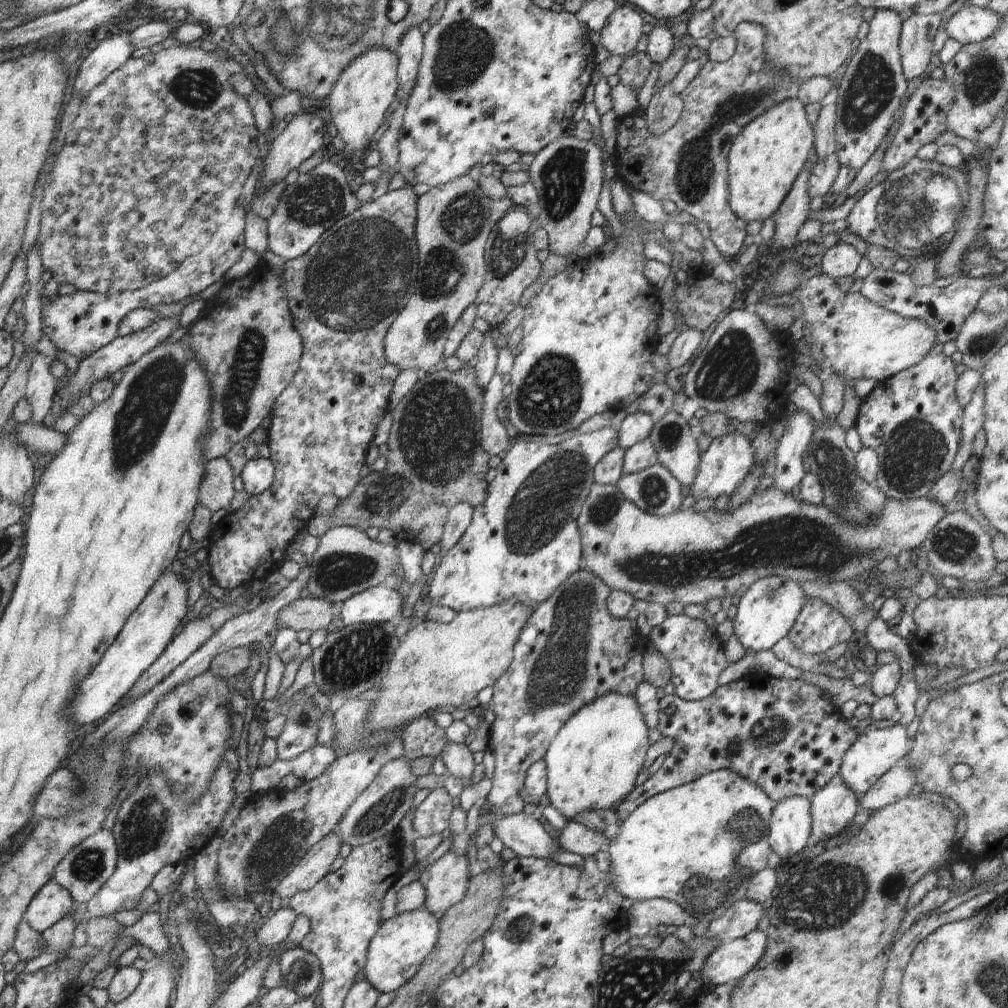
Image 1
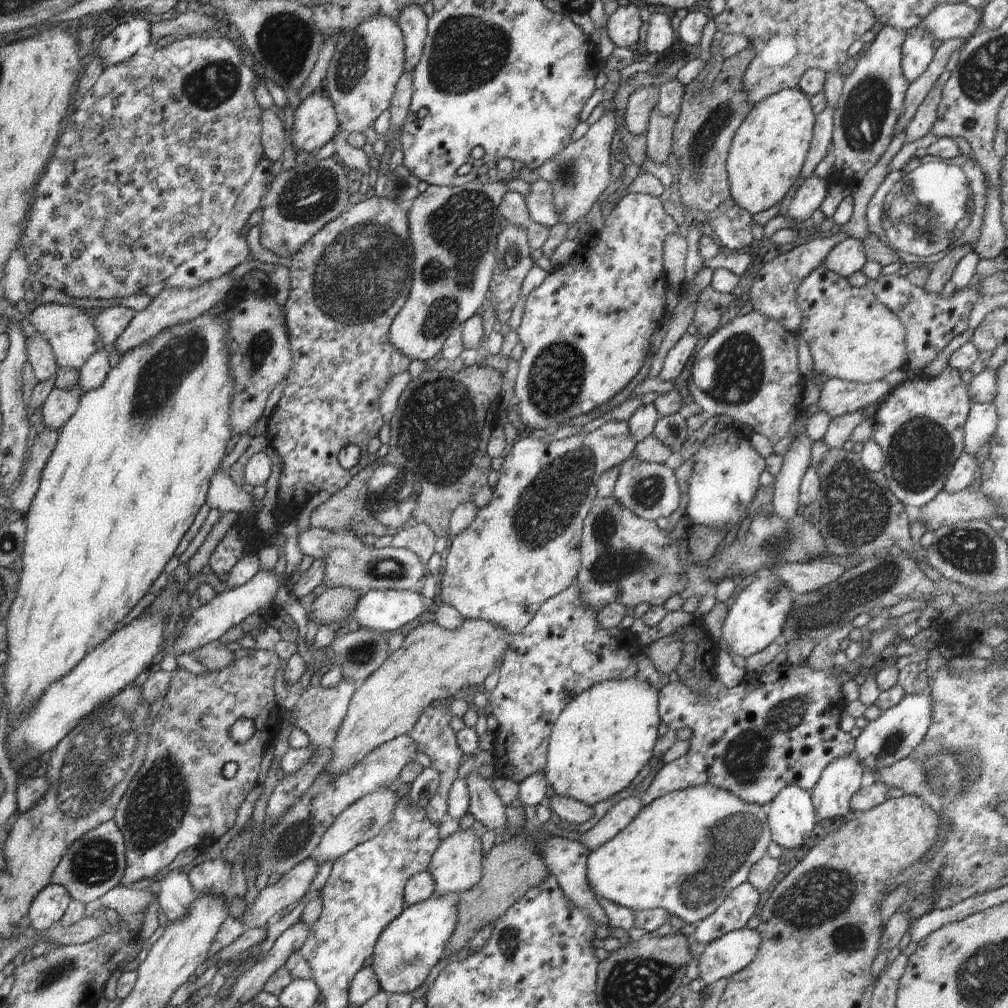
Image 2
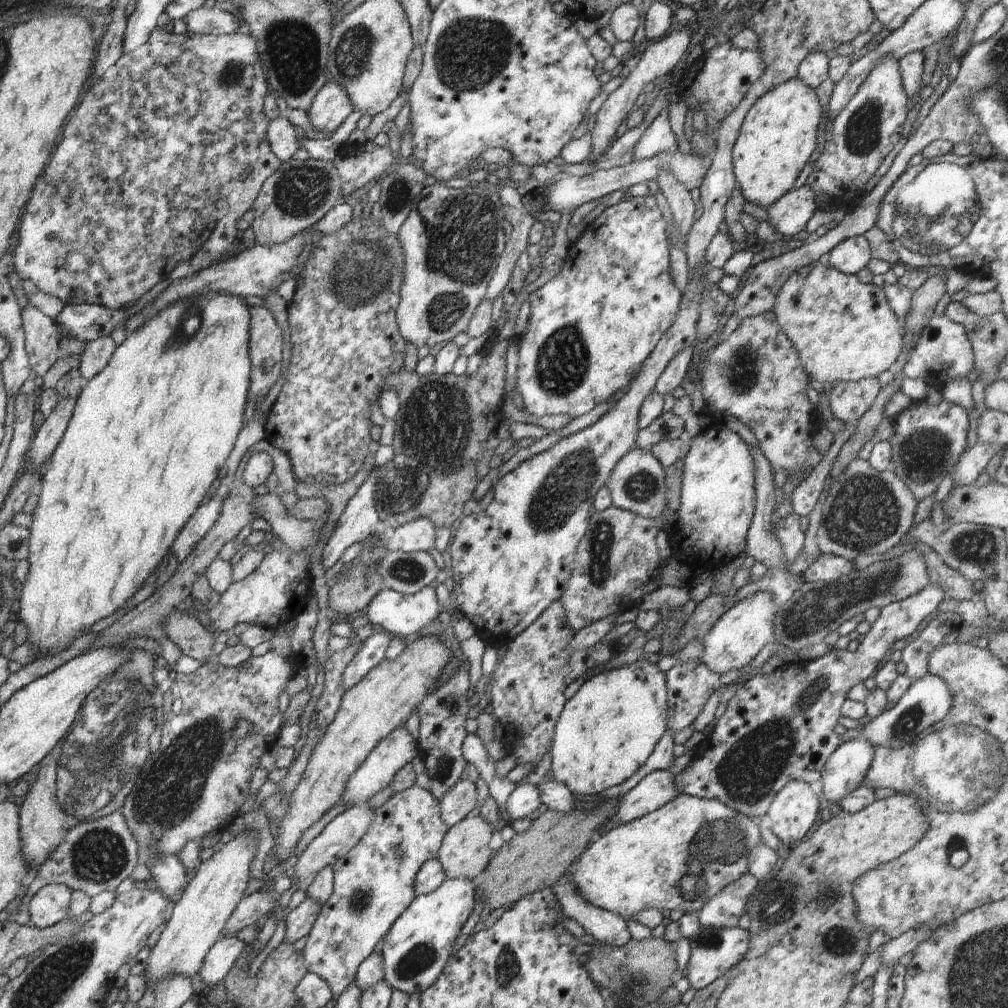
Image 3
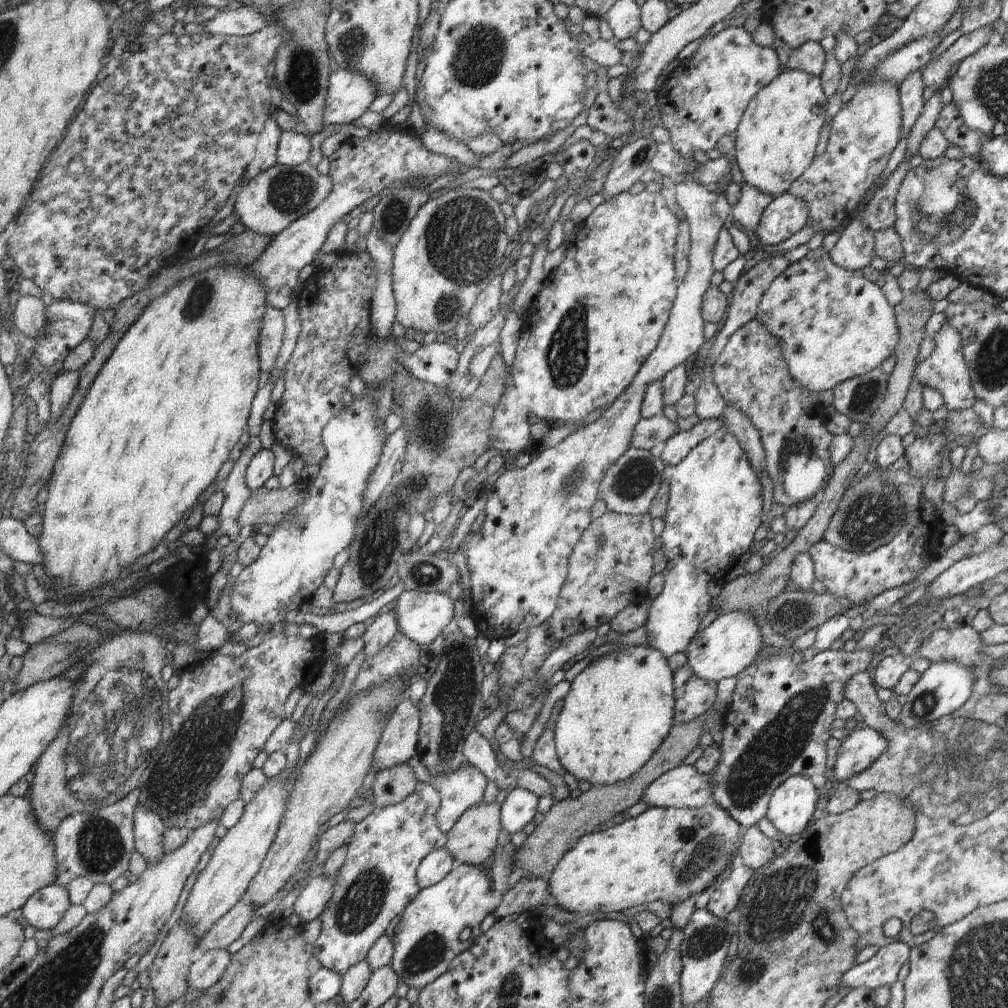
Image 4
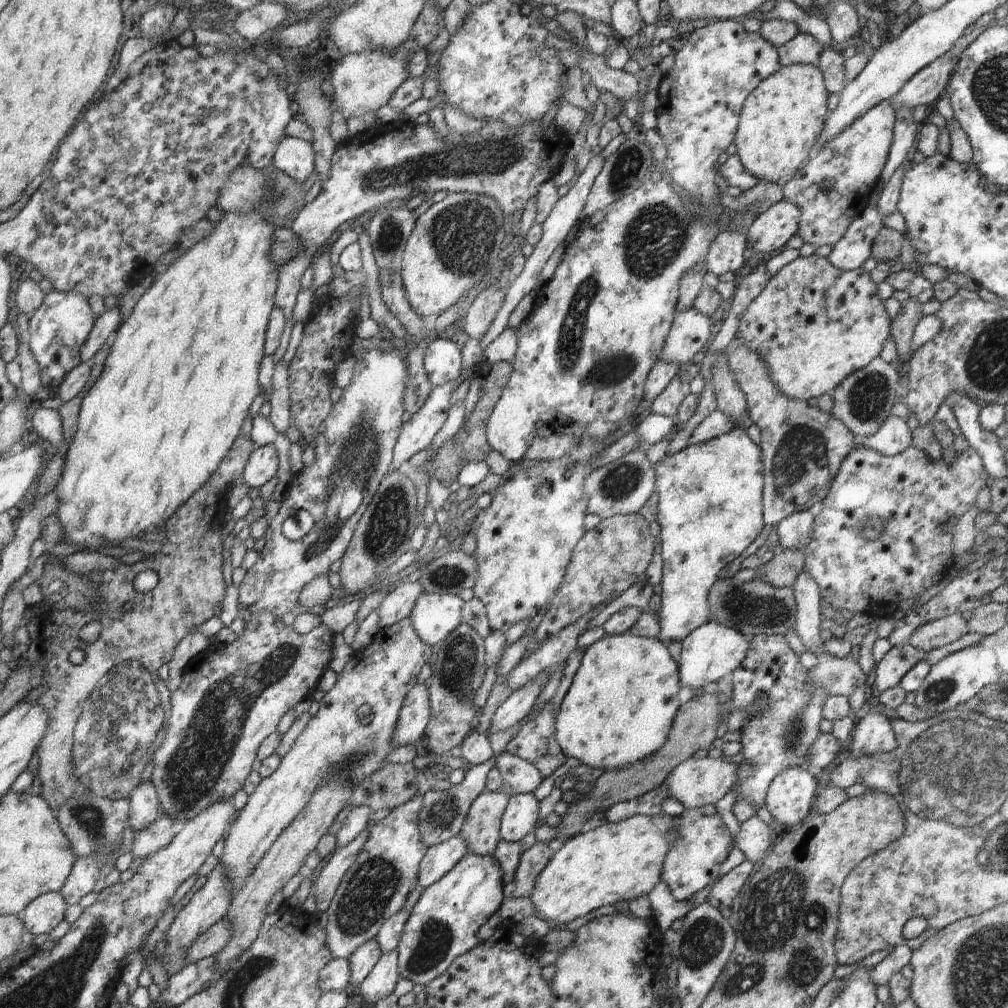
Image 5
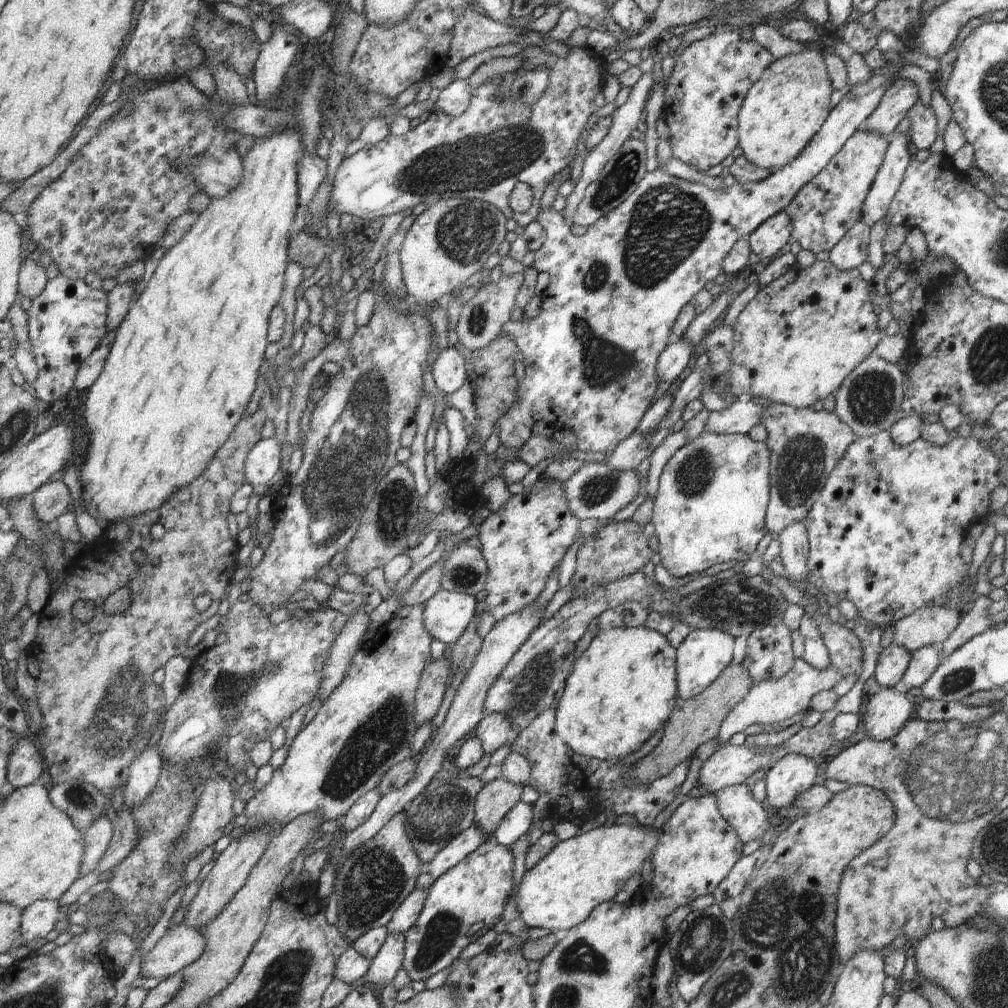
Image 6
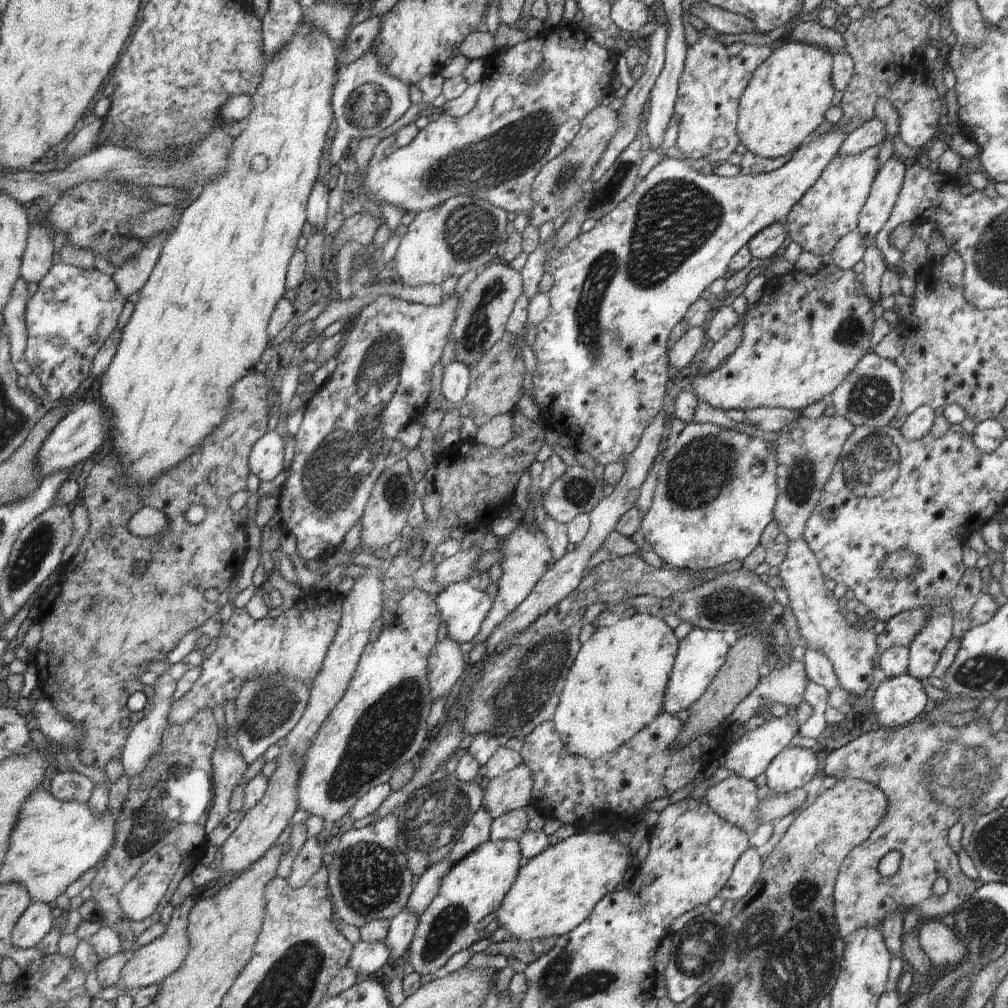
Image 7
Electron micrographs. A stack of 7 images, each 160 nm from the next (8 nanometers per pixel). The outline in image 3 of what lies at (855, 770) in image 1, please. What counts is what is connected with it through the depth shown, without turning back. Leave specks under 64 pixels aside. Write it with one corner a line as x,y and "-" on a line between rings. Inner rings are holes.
924,674
922,678
911,683
908,691
898,700
894,708
882,712
880,716
871,722
864,721
860,726
860,737
866,738
875,748
885,747
889,752
902,748
905,743
912,742
916,736
924,733
924,730
936,724
946,717
954,702
954,694
950,692
948,682
944,682
940,676

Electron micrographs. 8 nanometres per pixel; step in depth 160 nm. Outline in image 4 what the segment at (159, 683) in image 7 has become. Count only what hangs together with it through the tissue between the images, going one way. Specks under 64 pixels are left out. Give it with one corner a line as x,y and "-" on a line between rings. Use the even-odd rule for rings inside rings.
142,804
136,806
133,822
136,852
142,854
148,864
156,864
160,856
165,854
162,848
162,834
164,834
165,825
158,818
158,814
150,812

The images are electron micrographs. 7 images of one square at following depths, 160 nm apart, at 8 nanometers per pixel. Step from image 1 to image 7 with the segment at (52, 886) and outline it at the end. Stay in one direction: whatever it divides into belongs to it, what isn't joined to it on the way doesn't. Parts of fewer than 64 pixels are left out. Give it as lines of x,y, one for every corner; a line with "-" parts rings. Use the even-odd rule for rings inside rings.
31,901
12,929
8,942
21,949
32,949
52,930
54,923
48,903

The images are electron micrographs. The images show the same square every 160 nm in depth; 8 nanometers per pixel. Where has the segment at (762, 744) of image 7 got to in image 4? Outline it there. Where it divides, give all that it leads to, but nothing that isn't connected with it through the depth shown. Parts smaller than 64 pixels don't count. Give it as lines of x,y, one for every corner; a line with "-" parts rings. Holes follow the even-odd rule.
681,765
656,778
642,794
649,807
702,808
714,803
712,784
693,765

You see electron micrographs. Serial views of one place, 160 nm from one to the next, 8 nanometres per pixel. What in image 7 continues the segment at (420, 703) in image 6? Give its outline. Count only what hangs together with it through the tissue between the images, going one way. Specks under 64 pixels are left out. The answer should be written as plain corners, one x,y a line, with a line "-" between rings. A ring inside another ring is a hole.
448,636
436,643
427,658
430,698
434,701
448,696
462,673
468,669
467,655
460,650
460,644

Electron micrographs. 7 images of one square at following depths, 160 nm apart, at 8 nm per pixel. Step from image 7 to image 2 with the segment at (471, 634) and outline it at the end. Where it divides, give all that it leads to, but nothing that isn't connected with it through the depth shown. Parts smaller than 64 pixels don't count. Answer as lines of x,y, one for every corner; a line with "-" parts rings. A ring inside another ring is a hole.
366,591
356,604
356,622
360,627
389,635
415,625
416,618
427,610
428,604
429,601
416,591

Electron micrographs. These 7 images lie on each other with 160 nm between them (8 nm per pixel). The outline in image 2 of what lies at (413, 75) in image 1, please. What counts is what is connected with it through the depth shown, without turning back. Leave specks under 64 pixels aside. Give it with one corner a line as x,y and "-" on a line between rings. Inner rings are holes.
418,4
406,6
398,16
397,24
402,30
402,36
404,36
405,70
408,72
414,71
422,57
428,22
429,19
422,6
418,6

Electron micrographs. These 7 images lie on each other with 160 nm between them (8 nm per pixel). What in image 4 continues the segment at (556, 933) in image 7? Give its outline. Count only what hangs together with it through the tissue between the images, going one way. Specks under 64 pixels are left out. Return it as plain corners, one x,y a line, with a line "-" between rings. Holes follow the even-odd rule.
715,803
706,805
702,808
666,808
666,807
649,807
645,812
642,812
636,818
625,818
624,820
616,820
616,824
611,826
602,832
595,830
591,834
586,834
583,838
578,840
576,846
569,849
564,857
556,864
554,871
547,877
548,892
550,894
550,902
561,906
562,910
568,912
576,912
579,916
589,915
593,912
622,912
628,910
634,906
644,906
650,902
664,900
669,905
677,904
688,900
691,897
697,897
704,892
706,888
728,868
728,866
735,866
739,863
739,847
741,844
742,834
740,834
740,824
731,818
719,805

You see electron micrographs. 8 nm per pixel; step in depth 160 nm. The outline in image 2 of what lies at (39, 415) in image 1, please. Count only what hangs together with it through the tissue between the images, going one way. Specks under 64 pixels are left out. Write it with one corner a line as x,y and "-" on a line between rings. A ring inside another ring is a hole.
38,331
33,337
28,338
27,361
32,367
36,382
48,380
56,375
59,366
56,363
52,346
44,338
44,334

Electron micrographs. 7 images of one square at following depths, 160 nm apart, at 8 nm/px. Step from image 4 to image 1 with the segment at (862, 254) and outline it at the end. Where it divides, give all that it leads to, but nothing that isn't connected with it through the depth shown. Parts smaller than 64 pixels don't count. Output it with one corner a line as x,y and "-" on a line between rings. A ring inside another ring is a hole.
838,242
832,246
824,255
822,260
822,271
827,276
840,279
855,274
863,256
859,254
854,246

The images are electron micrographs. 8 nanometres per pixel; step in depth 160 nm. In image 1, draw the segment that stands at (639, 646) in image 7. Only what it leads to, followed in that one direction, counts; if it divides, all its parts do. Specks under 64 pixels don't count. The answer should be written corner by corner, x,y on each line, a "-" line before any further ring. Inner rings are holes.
608,692
586,704
566,720
548,746
543,762
547,771
550,805
566,820
582,810
607,810
635,787
650,742
635,696

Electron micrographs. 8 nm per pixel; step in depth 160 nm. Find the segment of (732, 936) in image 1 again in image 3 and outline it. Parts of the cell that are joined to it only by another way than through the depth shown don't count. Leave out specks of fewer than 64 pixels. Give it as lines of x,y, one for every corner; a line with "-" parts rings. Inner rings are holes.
746,872
736,882
716,892
696,914
700,927
737,927
740,916
745,913
744,906
748,905
748,898
756,892
756,888
756,878
750,872

